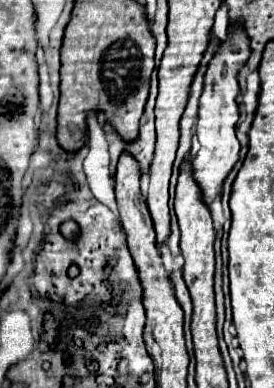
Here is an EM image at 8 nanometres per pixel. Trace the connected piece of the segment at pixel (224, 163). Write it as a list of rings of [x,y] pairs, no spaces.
[[[229,30],[227,40],[221,42],[219,52],[211,60],[207,74],[205,74],[205,88],[203,88],[203,96],[201,96],[201,104],[199,104],[199,122],[197,122],[197,140],[199,140],[201,148],[195,154],[191,166],[193,166],[195,180],[201,188],[201,198],[207,206],[211,206],[211,202],[217,196],[221,196],[223,184],[225,184],[229,172],[233,170],[235,162],[239,160],[241,144],[235,136],[235,124],[239,118],[239,108],[235,102],[235,98],[239,96],[237,74],[243,68],[249,54],[251,54],[249,38],[247,38],[245,30]]]

